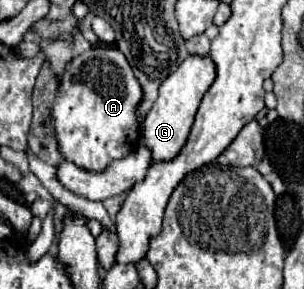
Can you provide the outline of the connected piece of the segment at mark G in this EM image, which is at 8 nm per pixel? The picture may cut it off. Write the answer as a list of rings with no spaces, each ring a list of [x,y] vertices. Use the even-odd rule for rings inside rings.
[[[188,56],[180,66],[166,76],[166,80],[160,84],[158,98],[152,106],[152,110],[144,118],[144,130],[140,134],[140,144],[148,146],[152,150],[152,160],[172,160],[178,156],[182,146],[188,140],[188,132],[192,128],[198,104],[204,96],[204,92],[212,86],[212,80],[216,80],[216,64],[210,56]]]

